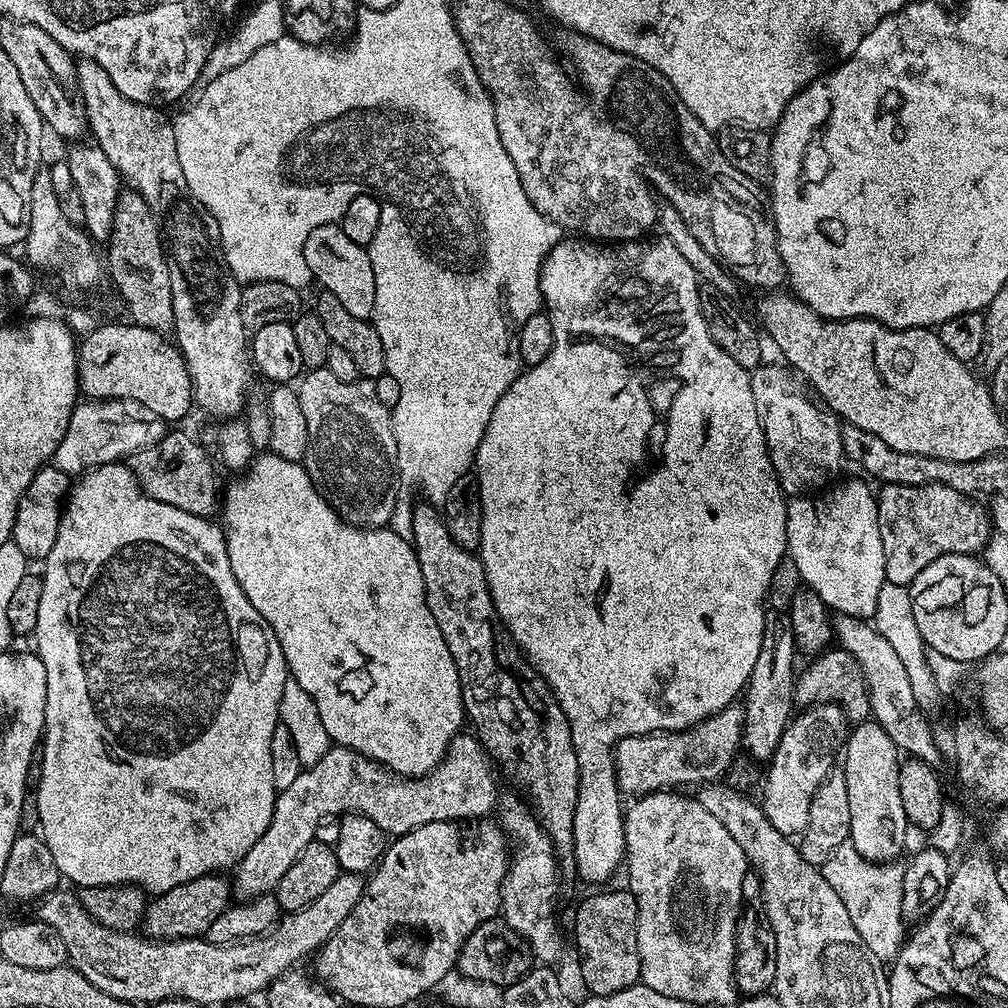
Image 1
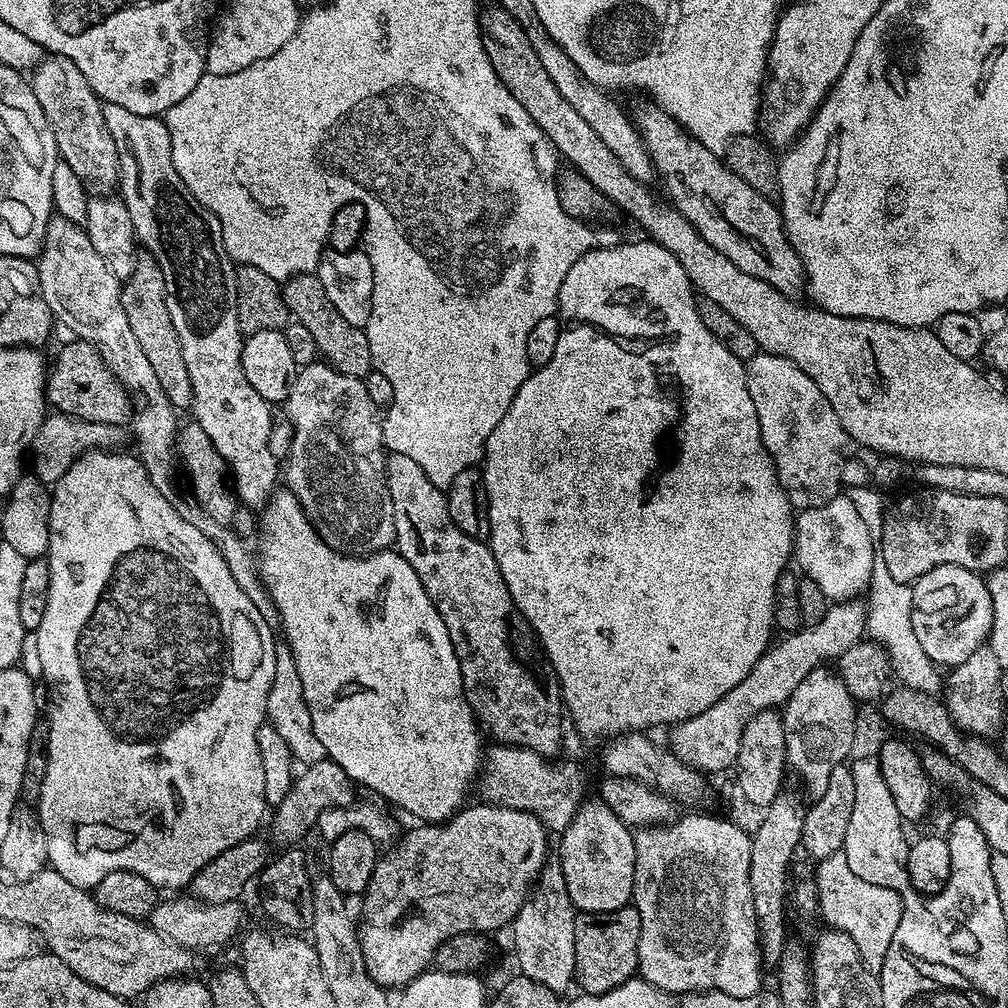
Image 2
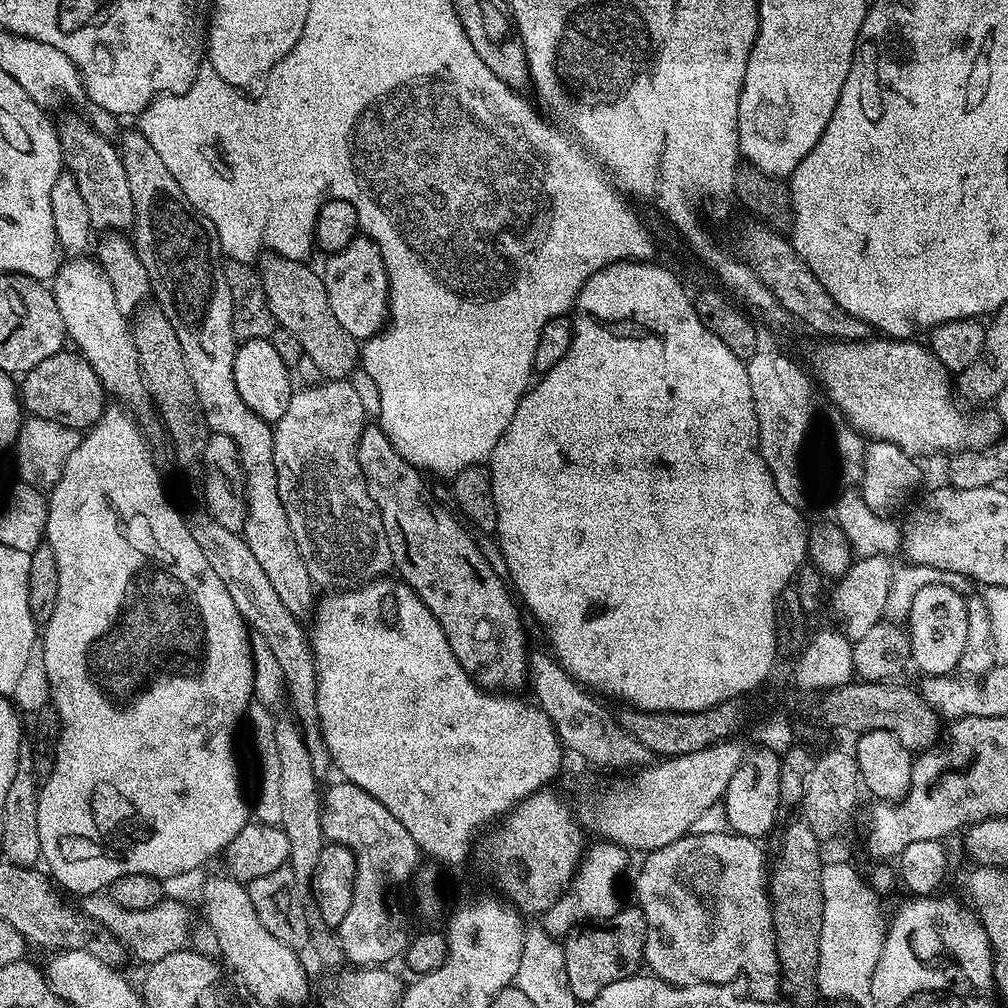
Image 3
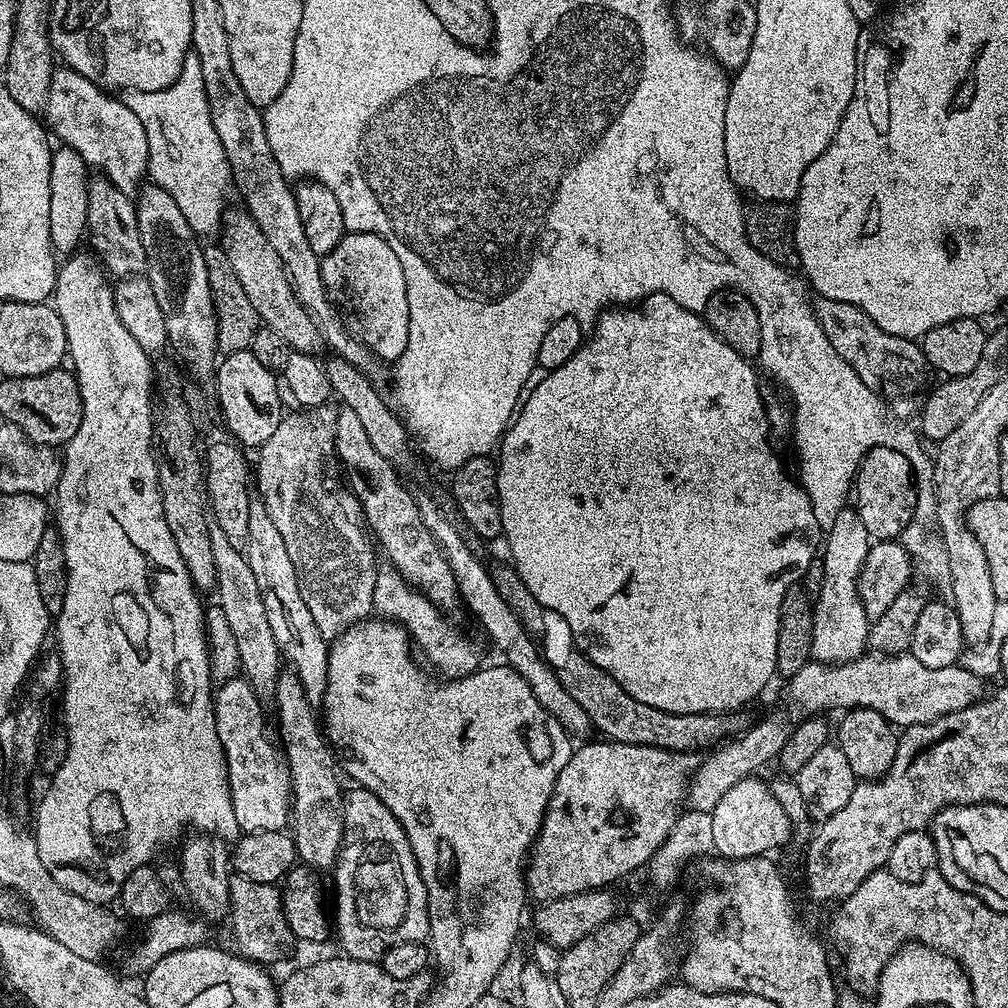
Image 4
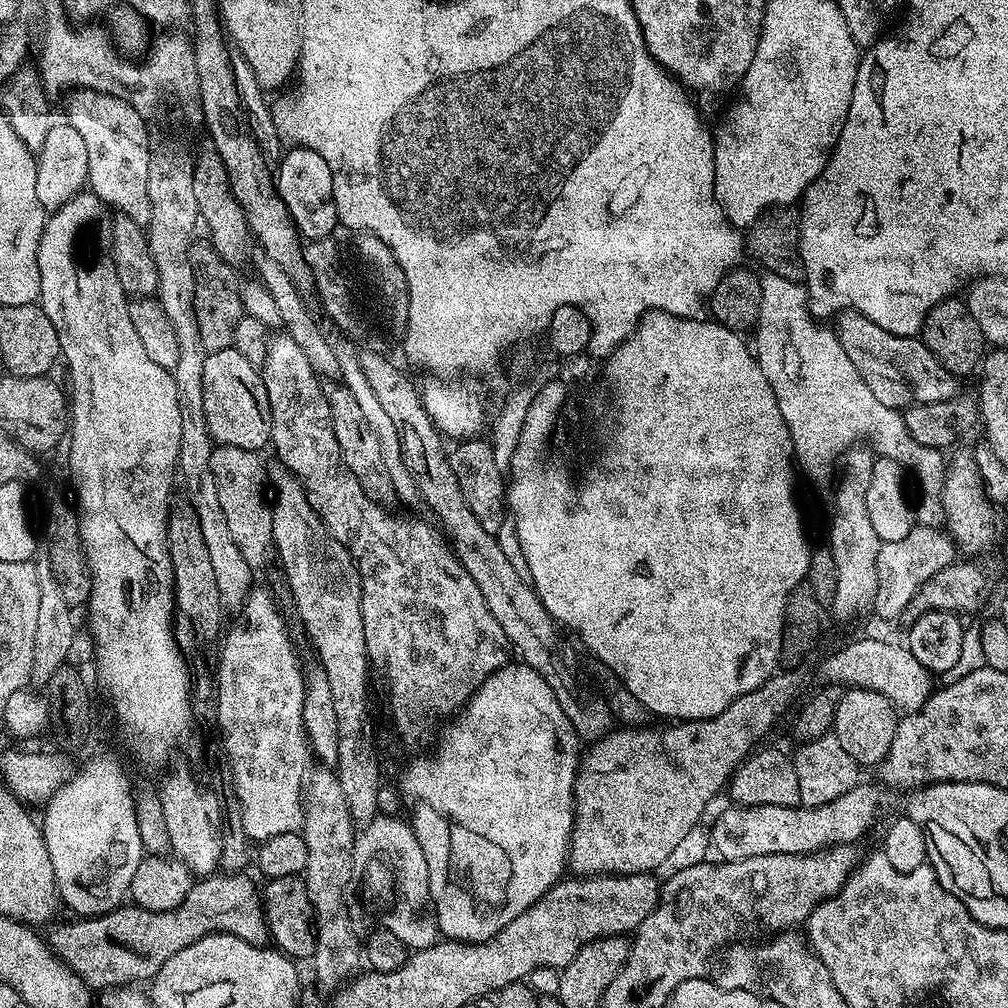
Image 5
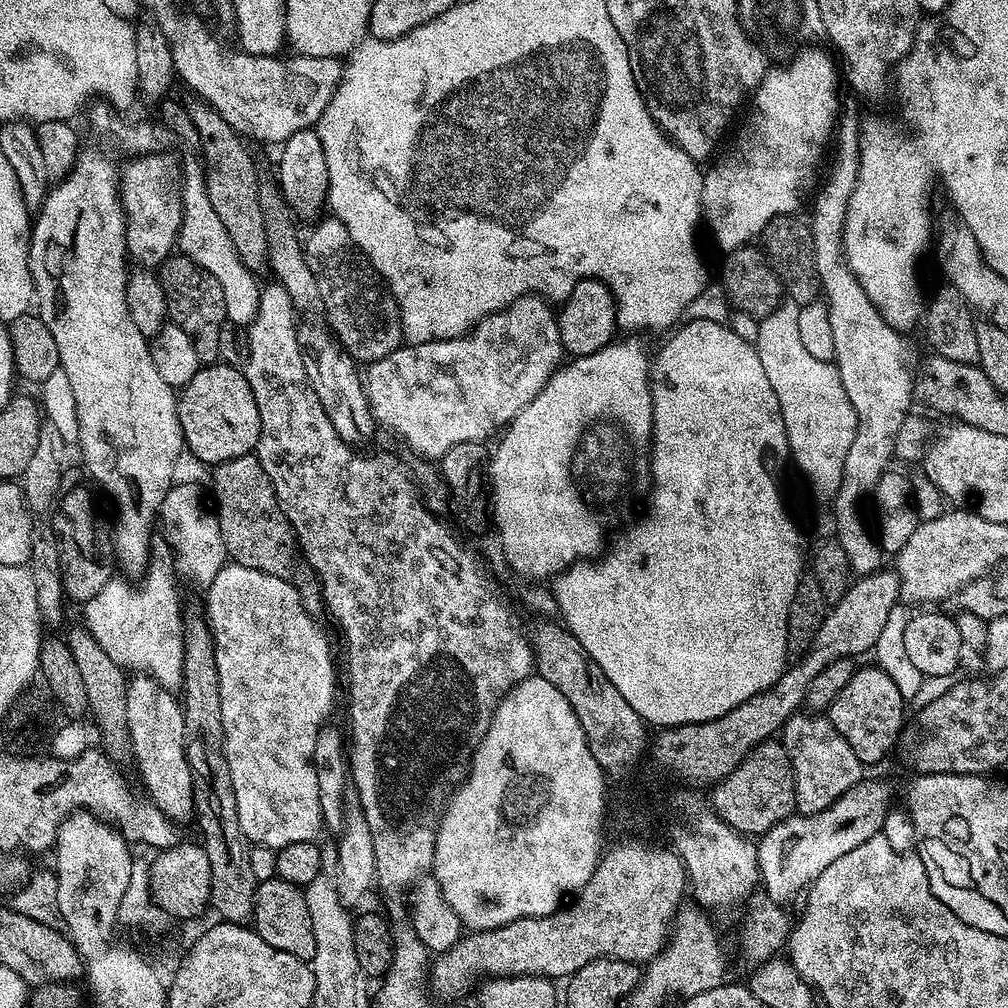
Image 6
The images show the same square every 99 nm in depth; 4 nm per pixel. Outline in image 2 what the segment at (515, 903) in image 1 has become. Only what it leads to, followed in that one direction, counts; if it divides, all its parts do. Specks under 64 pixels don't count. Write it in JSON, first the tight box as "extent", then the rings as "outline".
{"extent":[510,859,578,994],"outline":[[[549,859],[528,899],[512,919],[510,933],[512,944],[516,947],[516,960],[520,963],[519,971],[557,994],[563,993],[568,983],[573,983],[576,974],[574,930],[577,915],[578,909],[570,902],[570,894],[566,890],[560,861]]]}

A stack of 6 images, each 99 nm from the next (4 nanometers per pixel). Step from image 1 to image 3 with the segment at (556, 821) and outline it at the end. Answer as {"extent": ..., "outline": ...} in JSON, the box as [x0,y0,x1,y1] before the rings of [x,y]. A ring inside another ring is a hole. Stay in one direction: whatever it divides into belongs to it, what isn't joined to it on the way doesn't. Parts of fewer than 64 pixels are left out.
{"extent":[360,422,530,690],"outline":[[[372,422],[365,423],[364,433],[360,435],[360,466],[368,483],[368,492],[382,514],[382,526],[386,526],[392,563],[395,571],[400,571],[397,572],[399,579],[409,584],[428,607],[430,614],[438,618],[450,642],[450,650],[454,650],[454,658],[458,658],[462,670],[466,670],[468,677],[485,690],[520,690],[516,688],[523,684],[525,687],[530,648],[524,645],[521,609],[505,577],[496,572],[482,554],[478,540],[471,536],[473,533],[459,519],[456,521],[442,505],[436,504],[432,508],[432,492],[424,485],[425,477],[421,469],[410,466],[403,452],[398,451],[388,441],[387,435]],[[379,456],[380,464],[372,464]]]}

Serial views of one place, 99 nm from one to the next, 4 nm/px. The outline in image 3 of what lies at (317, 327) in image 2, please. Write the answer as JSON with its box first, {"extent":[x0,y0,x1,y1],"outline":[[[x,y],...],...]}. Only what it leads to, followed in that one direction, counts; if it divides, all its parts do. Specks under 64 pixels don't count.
{"extent":[259,251,361,380],"outline":[[[265,251],[259,260],[262,290],[277,325],[290,330],[290,334],[294,334],[294,338],[302,342],[307,363],[312,363],[324,380],[348,380],[351,372],[355,368],[357,371],[360,364],[361,345],[342,328],[330,310],[321,273],[317,269],[315,272],[314,269],[307,268],[309,265],[303,260],[291,260],[276,252]]]}

